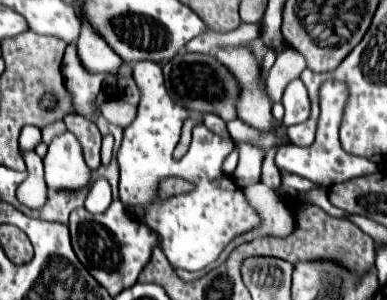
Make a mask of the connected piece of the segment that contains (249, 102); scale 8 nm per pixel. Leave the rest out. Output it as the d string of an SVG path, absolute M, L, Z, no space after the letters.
M236 46L236 48L218 48L214 52L214 58L228 68L228 72L236 78L240 94L238 94L238 102L236 102L236 112L238 118L242 122L246 122L248 126L262 130L262 132L274 132L276 126L282 126L282 122L274 120L272 116L272 98L266 92L266 76L262 74L262 62L256 58L254 50L250 46Z

